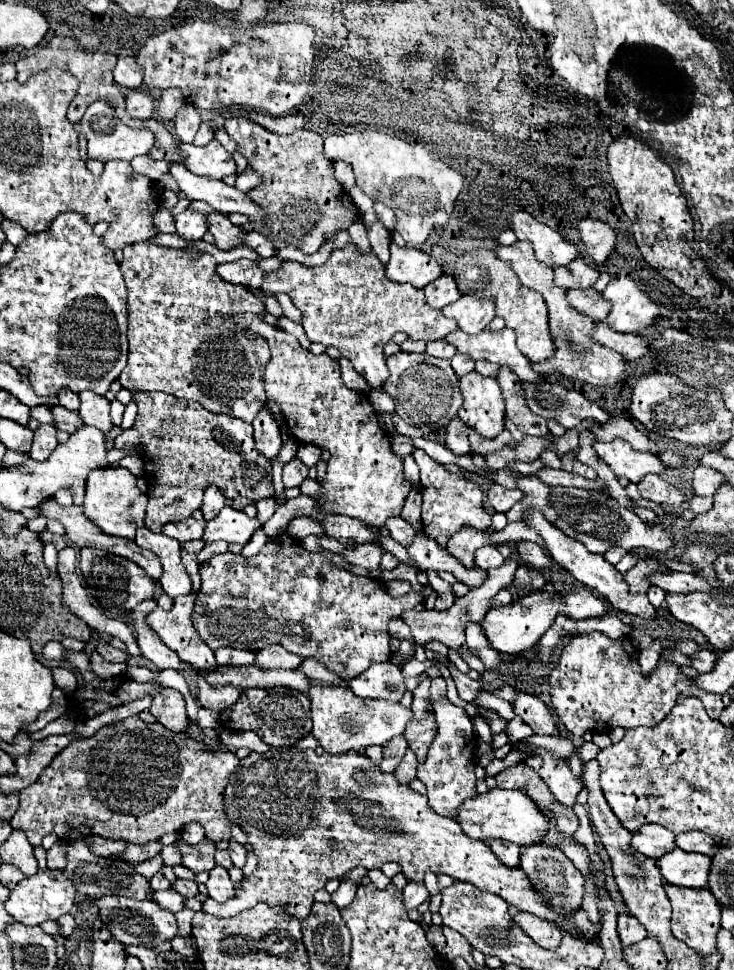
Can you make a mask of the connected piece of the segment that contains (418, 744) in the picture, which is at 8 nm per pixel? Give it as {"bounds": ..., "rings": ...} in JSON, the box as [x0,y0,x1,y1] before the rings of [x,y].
{"bounds":[405,679,435,763],"rings":[[[425,679],[413,691],[413,703],[411,703],[413,719],[407,723],[407,729],[405,729],[409,749],[415,753],[419,763],[423,763],[423,759],[427,757],[429,745],[435,739],[435,717],[429,711],[431,707],[429,687],[431,687],[431,679]]]}

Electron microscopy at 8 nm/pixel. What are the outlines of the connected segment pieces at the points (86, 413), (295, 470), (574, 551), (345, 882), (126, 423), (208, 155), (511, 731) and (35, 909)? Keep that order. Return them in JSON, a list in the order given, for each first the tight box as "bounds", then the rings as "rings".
[{"bounds":[79,391,113,433],"rings":[[[83,391],[79,393],[81,397],[81,407],[79,415],[85,421],[85,425],[93,425],[101,429],[103,433],[109,433],[113,423],[109,417],[109,401],[103,395],[95,395],[93,391]]]},{"bounds":[283,457,309,487],"rings":[[[295,457],[289,463],[285,463],[285,467],[283,467],[283,485],[299,487],[303,483],[303,479],[307,477],[307,473],[309,473],[309,467]]]},{"bounds":[527,509,657,619],"rings":[[[531,509],[531,511],[527,513],[527,525],[529,525],[531,529],[535,529],[535,531],[545,539],[547,549],[551,551],[551,557],[553,557],[553,561],[555,561],[559,567],[563,567],[565,571],[569,571],[569,573],[571,573],[577,581],[581,581],[583,585],[587,585],[587,587],[599,591],[599,593],[611,603],[613,609],[625,611],[625,613],[631,613],[631,615],[637,615],[637,617],[641,617],[641,619],[653,619],[653,617],[657,615],[657,609],[649,603],[647,595],[645,595],[645,593],[631,593],[631,591],[629,591],[629,585],[627,585],[627,581],[625,581],[625,577],[623,577],[623,573],[619,573],[611,563],[607,563],[607,561],[603,559],[603,555],[589,553],[589,551],[583,547],[583,543],[579,543],[579,541],[567,537],[561,529],[553,527],[553,525],[541,515],[539,509]]]},{"bounds":[331,879,359,909],"rings":[[[341,879],[341,885],[339,889],[331,895],[333,903],[341,909],[341,907],[347,907],[353,899],[355,899],[355,891],[357,891],[359,883],[357,881],[351,881],[351,879]]]},{"bounds":[121,399,137,429],"rings":[[[131,399],[131,401],[125,405],[125,415],[123,415],[121,429],[129,429],[129,427],[135,423],[135,417],[137,417],[137,403],[135,403],[135,399]]]},{"bounds":[179,139,237,179],"rings":[[[215,139],[205,147],[179,143],[179,151],[185,153],[183,165],[195,175],[205,175],[211,179],[223,179],[227,175],[233,175],[237,169],[231,153],[227,153],[223,149],[223,145]]]},{"bounds":[505,717,533,741],"rings":[[[515,717],[513,721],[507,723],[505,733],[507,733],[511,739],[517,739],[517,741],[519,741],[519,739],[527,739],[527,737],[533,735],[531,727],[527,727],[527,723],[523,723],[523,719],[519,719],[519,717]]]},{"bounds":[5,869,77,925],"rings":[[[47,869],[37,871],[33,877],[25,877],[21,883],[17,883],[17,887],[11,891],[9,901],[5,903],[5,909],[15,921],[23,925],[39,925],[43,921],[57,919],[63,913],[71,913],[71,909],[75,907],[75,895],[77,891],[73,883],[61,871]]]}]

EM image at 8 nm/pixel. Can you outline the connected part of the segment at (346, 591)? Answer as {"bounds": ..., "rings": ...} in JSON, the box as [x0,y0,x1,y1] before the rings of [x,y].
{"bounds":[193,537,433,681],"rings":[[[273,537],[265,543],[259,555],[245,559],[243,555],[223,553],[215,555],[209,563],[199,567],[201,589],[197,593],[193,625],[201,639],[211,647],[233,647],[253,651],[271,643],[283,645],[287,651],[307,659],[315,657],[331,671],[351,681],[363,673],[371,663],[389,661],[389,631],[387,623],[393,617],[401,617],[403,611],[415,609],[423,597],[429,597],[433,587],[425,585],[423,591],[409,591],[403,597],[391,597],[385,587],[371,577],[357,577],[343,569],[337,569],[321,553],[309,553],[295,537]]]}

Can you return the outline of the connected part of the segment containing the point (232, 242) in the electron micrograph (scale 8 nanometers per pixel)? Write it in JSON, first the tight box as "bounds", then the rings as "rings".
{"bounds":[207,213,245,251],"rings":[[[209,213],[207,221],[209,221],[209,231],[215,237],[215,245],[221,251],[231,251],[231,249],[243,245],[245,229],[231,225],[231,221],[225,215],[221,215],[221,213]]]}

